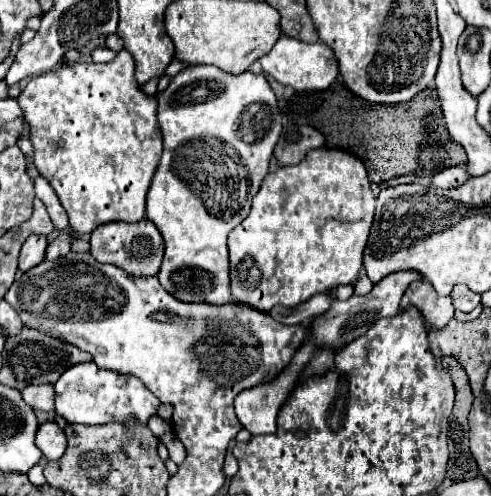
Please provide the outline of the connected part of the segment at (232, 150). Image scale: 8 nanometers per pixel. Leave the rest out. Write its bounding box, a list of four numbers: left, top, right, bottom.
[146,65,282,305]

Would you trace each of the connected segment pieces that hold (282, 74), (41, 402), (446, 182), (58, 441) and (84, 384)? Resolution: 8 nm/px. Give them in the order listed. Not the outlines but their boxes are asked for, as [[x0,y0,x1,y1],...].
[[260,35,338,91],[22,385,54,411],[432,167,468,189],[36,421,66,461],[54,361,160,425]]

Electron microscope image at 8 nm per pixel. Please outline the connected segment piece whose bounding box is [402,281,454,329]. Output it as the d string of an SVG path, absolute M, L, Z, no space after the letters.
M416 281L406 289L402 297L402 309L408 305L416 307L434 329L442 329L454 315L452 299L440 297L432 285L428 285L428 281Z

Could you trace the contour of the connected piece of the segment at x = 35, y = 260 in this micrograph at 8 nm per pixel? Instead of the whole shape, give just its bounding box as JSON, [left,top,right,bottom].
[18,235,48,273]

